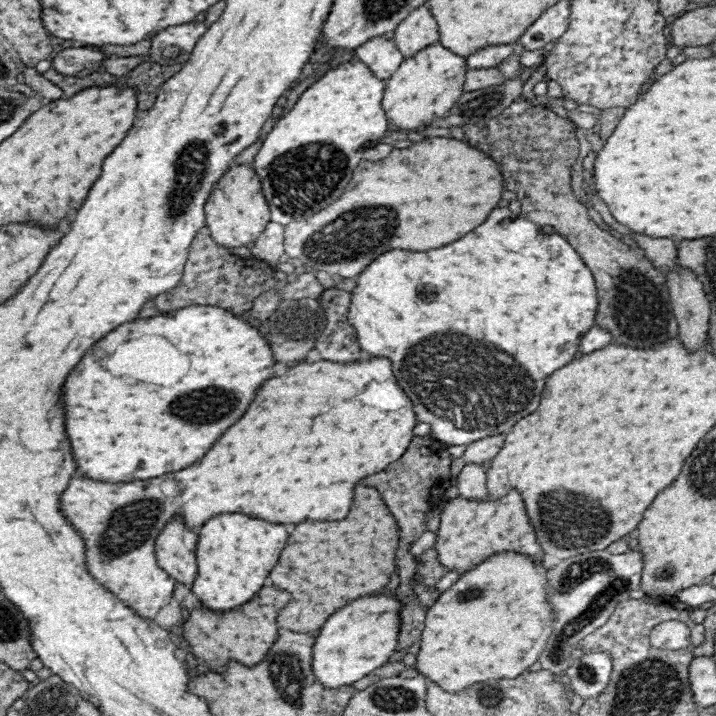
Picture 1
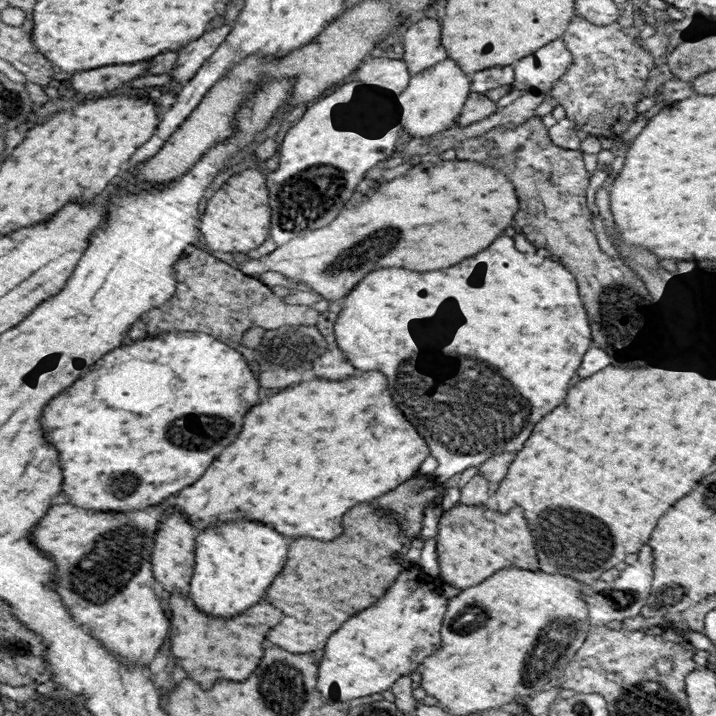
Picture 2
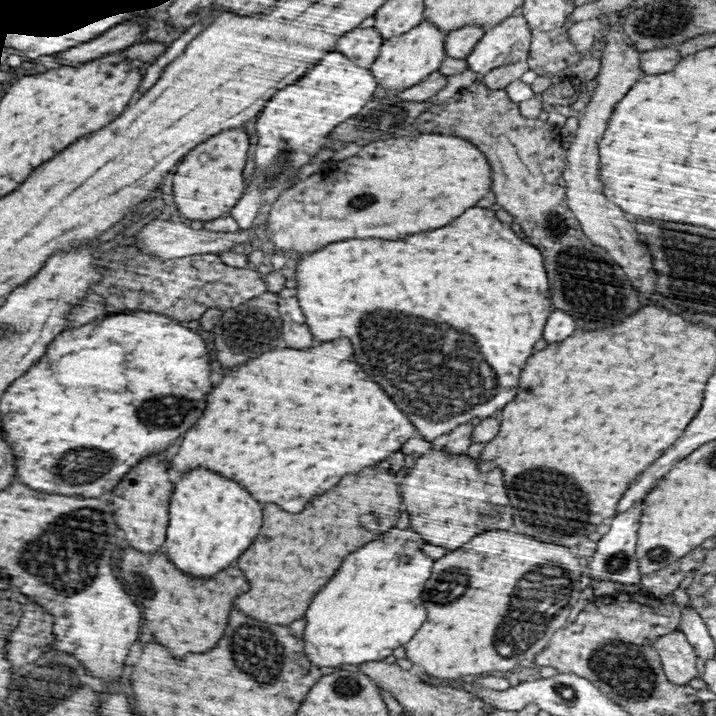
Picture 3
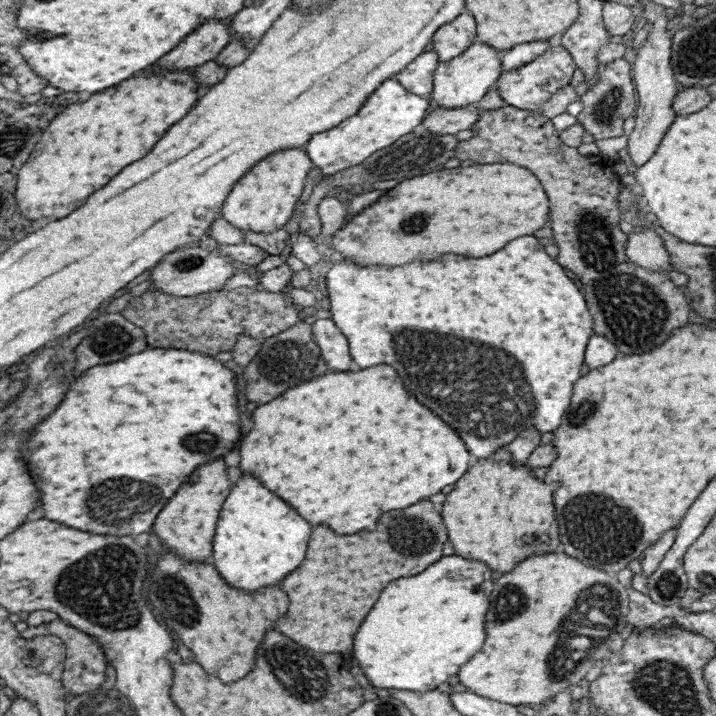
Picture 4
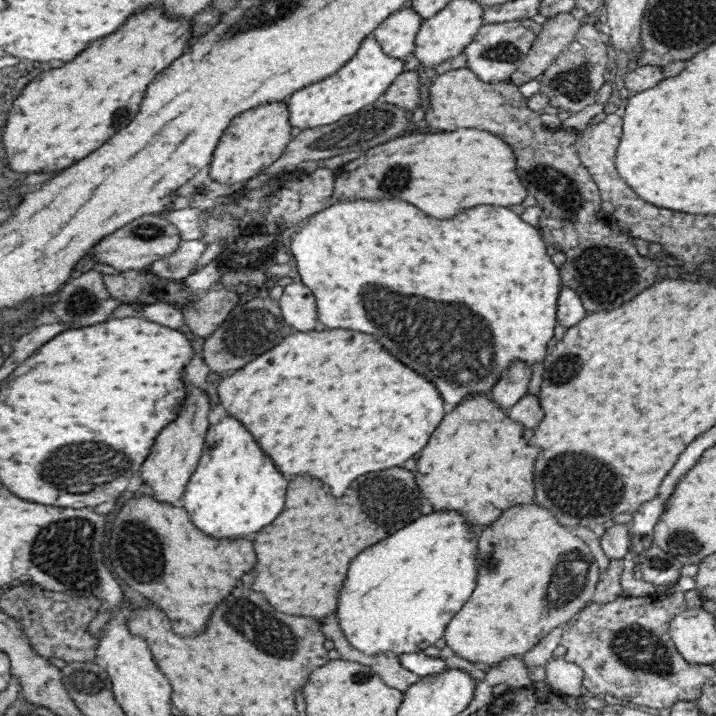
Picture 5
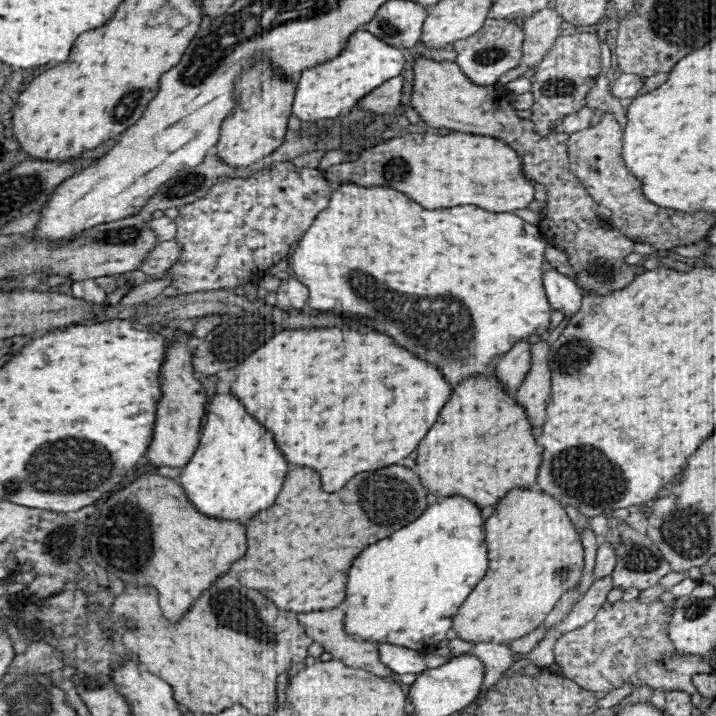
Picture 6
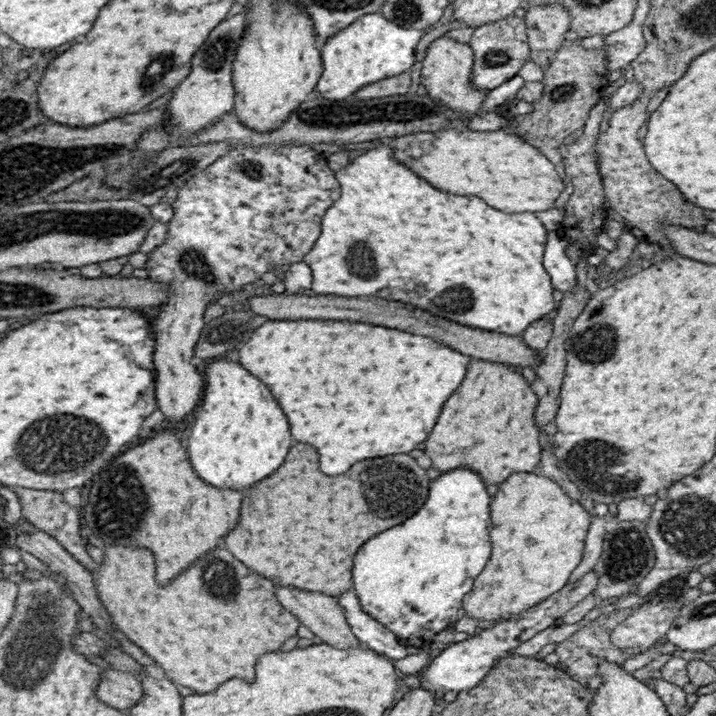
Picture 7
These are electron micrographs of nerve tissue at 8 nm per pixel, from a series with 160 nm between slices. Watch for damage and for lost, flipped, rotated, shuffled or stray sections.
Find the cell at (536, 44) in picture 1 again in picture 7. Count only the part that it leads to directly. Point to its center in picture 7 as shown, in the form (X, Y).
(499, 49)

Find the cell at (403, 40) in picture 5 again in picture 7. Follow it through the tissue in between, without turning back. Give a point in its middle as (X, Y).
(418, 3)

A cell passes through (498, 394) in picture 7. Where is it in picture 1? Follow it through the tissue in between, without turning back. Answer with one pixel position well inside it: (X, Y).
(469, 531)

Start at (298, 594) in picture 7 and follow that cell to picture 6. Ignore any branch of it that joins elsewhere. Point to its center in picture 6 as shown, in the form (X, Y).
(326, 628)

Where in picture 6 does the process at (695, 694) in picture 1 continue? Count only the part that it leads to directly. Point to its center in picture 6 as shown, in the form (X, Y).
(697, 625)

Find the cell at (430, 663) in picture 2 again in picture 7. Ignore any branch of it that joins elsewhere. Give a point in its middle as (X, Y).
(537, 535)

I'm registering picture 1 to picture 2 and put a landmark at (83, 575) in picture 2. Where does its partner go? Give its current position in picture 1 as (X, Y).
(84, 553)

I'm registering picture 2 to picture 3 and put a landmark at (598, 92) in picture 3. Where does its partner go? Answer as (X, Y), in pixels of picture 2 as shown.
(629, 121)

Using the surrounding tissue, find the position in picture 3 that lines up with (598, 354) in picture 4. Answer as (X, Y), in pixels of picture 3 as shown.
(549, 322)

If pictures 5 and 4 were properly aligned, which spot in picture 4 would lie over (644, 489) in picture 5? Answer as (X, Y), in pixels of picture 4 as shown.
(668, 522)

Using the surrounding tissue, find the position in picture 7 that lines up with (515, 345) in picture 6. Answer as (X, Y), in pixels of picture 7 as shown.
(525, 341)

